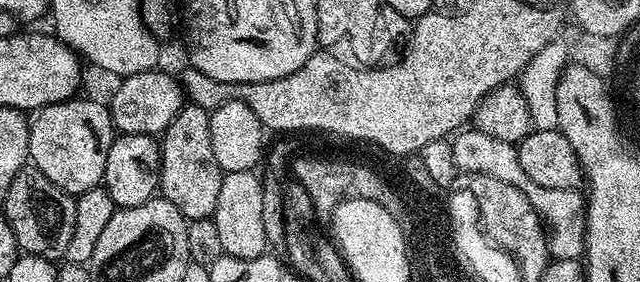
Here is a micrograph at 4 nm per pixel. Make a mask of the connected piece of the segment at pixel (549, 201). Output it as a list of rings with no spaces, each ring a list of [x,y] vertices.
[[[463,130],[450,141],[451,158],[460,173],[472,172],[478,178],[492,176],[501,182],[509,182],[509,186],[517,186],[521,194],[535,208],[540,221],[549,229],[546,233],[547,251],[552,261],[576,260],[584,255],[583,234],[585,231],[585,200],[578,191],[562,188],[553,190],[545,186],[537,186],[521,170],[515,144],[498,141],[476,130]]]

